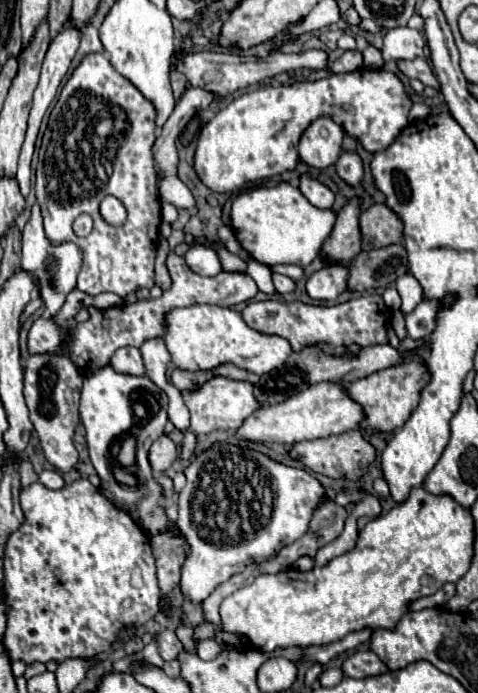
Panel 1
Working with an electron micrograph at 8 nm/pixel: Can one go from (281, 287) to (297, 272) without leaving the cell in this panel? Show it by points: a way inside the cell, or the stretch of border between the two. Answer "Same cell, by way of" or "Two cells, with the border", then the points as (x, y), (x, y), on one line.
Two cells, with the border (273, 273), (281, 273), (282, 275), (287, 275), (288, 277), (290, 277), (290, 279), (293, 279), (295, 282), (297, 282)

